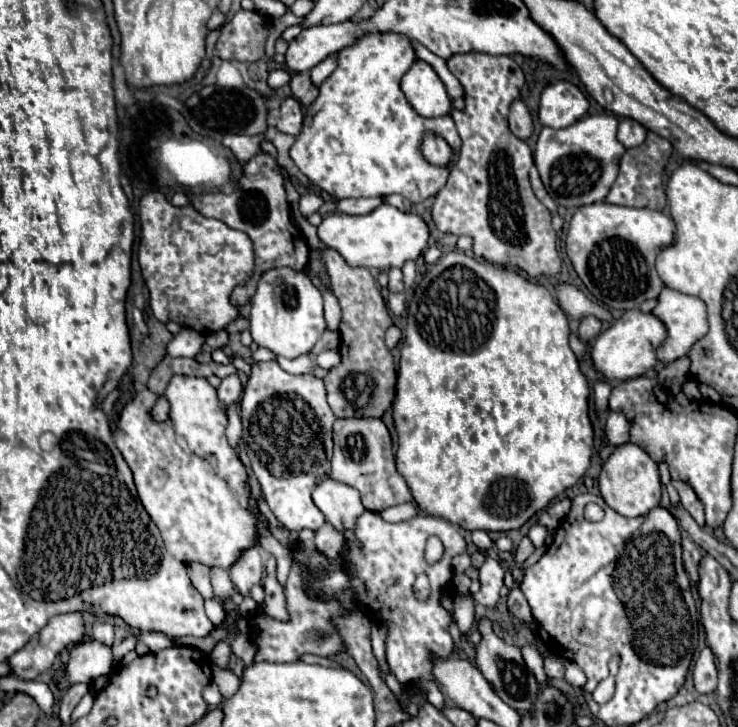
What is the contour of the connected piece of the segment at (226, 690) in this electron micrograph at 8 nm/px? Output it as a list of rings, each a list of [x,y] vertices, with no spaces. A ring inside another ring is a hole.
[[[229,669],[215,671],[215,673],[213,673],[213,683],[217,683],[217,687],[219,687],[219,691],[221,691],[221,695],[223,695],[225,699],[233,697],[233,695],[237,693],[237,689],[239,689],[239,681],[237,681],[237,677],[233,675],[233,671],[229,671]]]

